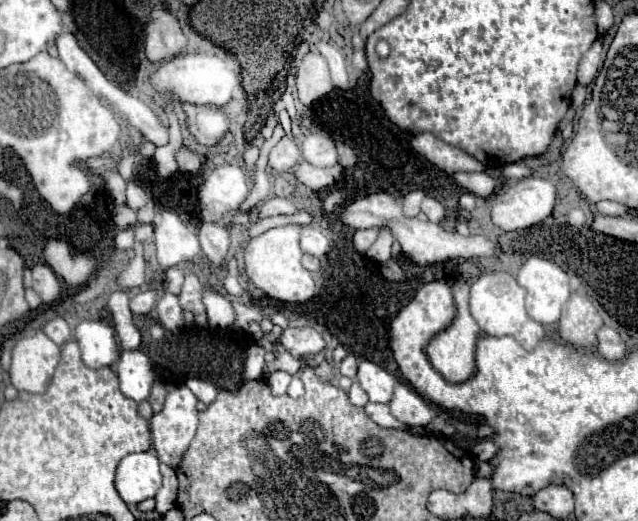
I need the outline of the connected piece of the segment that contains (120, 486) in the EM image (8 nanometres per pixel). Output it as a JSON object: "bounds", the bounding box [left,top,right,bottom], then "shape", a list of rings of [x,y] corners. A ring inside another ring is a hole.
{"bounds":[116,451,162,505],"shape":[[[154,451],[126,455],[116,471],[116,489],[124,503],[136,505],[154,497],[162,487],[160,463]]]}

